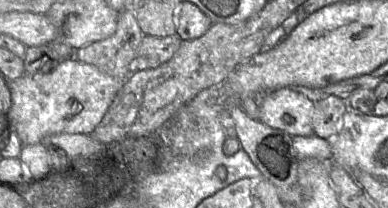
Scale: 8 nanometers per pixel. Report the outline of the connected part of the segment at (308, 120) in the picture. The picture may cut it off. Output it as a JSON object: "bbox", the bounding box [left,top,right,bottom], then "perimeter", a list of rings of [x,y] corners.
{"bbox":[259,88,315,136],"perimeter":[[[279,88],[265,93],[259,121],[290,136],[313,136],[315,104],[291,88]]]}

